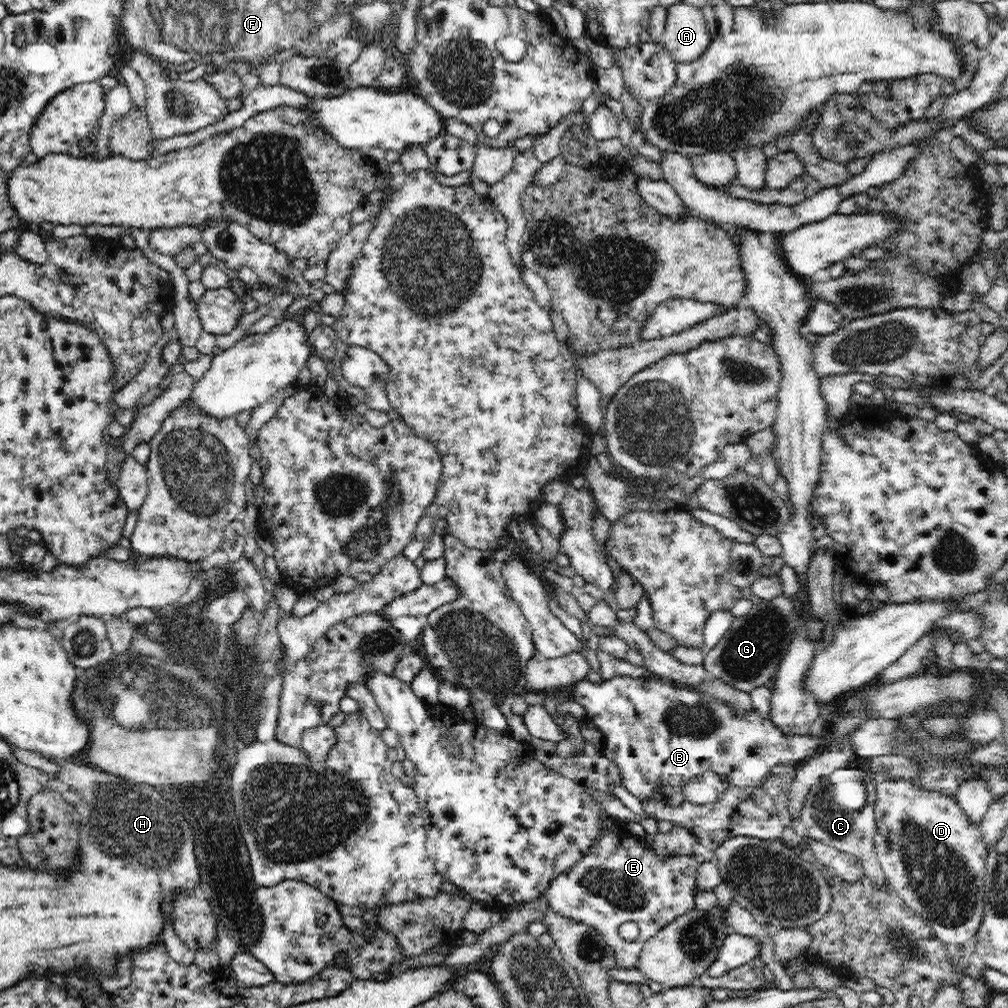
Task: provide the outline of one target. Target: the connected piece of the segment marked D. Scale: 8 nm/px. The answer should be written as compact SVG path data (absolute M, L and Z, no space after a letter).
M872 770L876 783L877 820L874 851L893 892L904 905L918 914L933 934L948 946L964 944L977 935L985 912L984 876L989 851L981 839L980 826L972 823L952 796L919 788L917 784L889 779L885 772Z

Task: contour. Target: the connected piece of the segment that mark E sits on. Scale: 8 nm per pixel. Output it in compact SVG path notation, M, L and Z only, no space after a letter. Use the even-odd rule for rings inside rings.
M606 829L597 840L594 840L594 847L590 848L586 856L582 856L582 860L578 860L570 870L550 880L544 896L556 914L573 922L587 924L601 934L607 946L614 952L616 967L634 969L637 967L643 944L648 939L653 938L678 916L686 915L690 910L697 908L694 894L696 894L696 876L700 864L692 856L668 856L666 859L658 859L645 841L636 840L625 829L618 831ZM624 922L636 922L638 925L639 934L635 940L628 941L618 933L618 928Z

